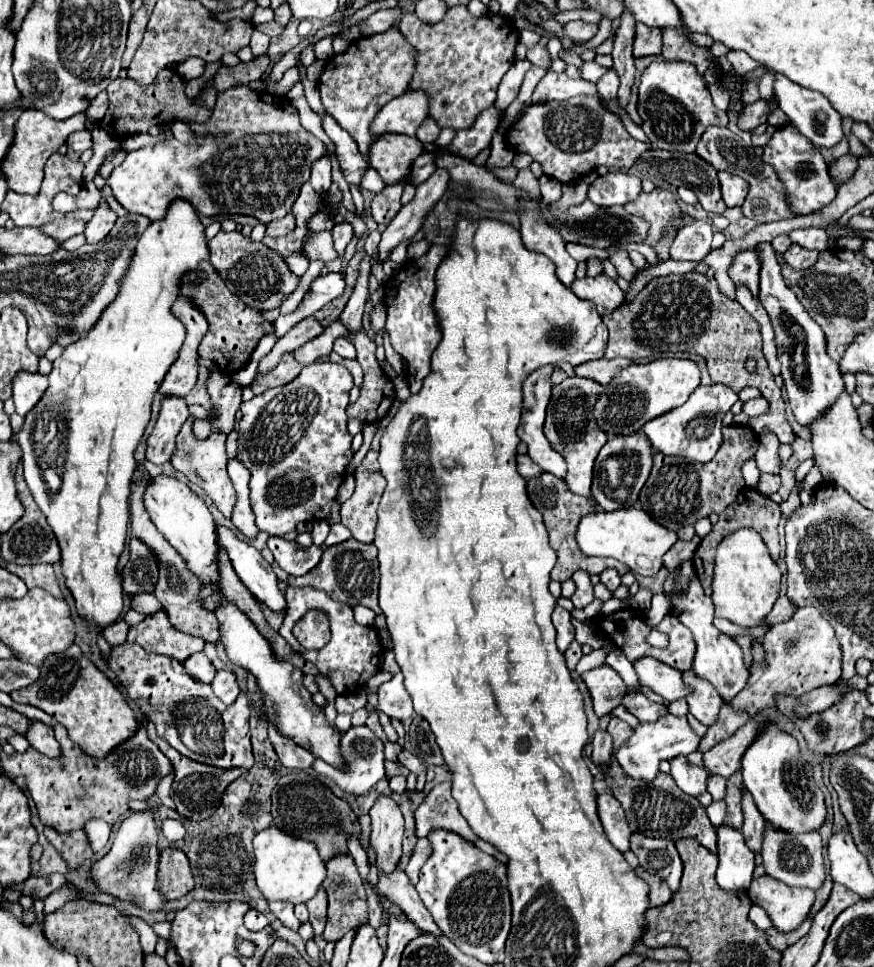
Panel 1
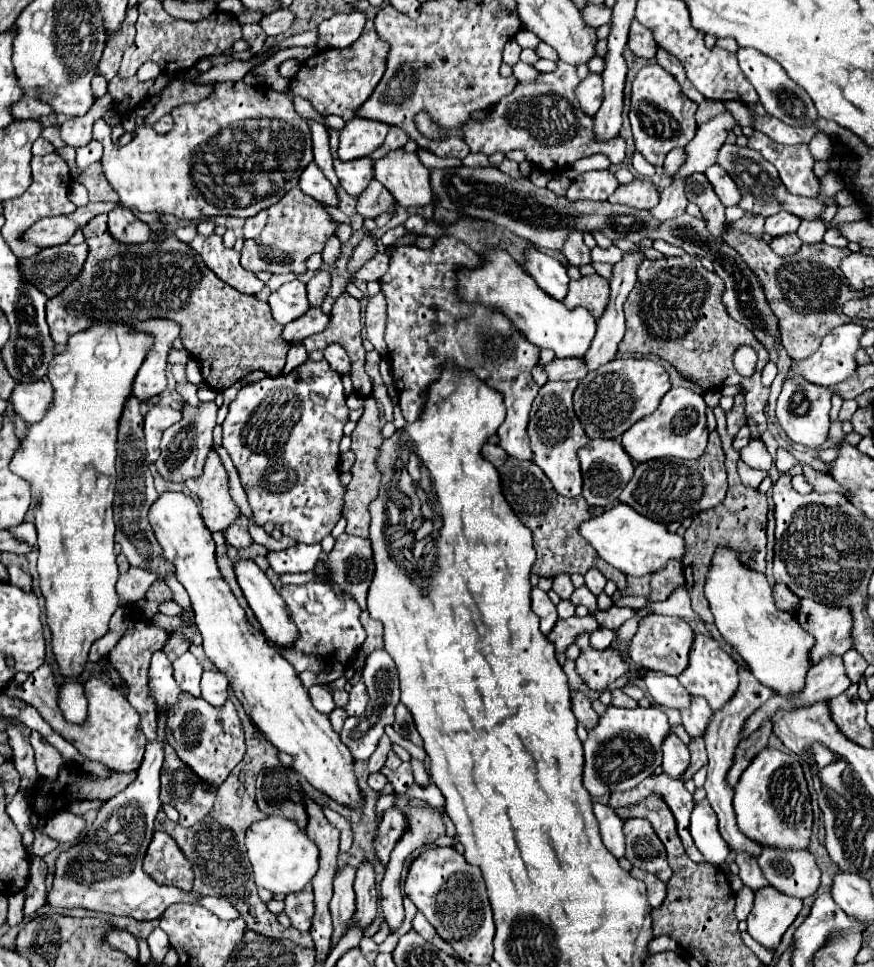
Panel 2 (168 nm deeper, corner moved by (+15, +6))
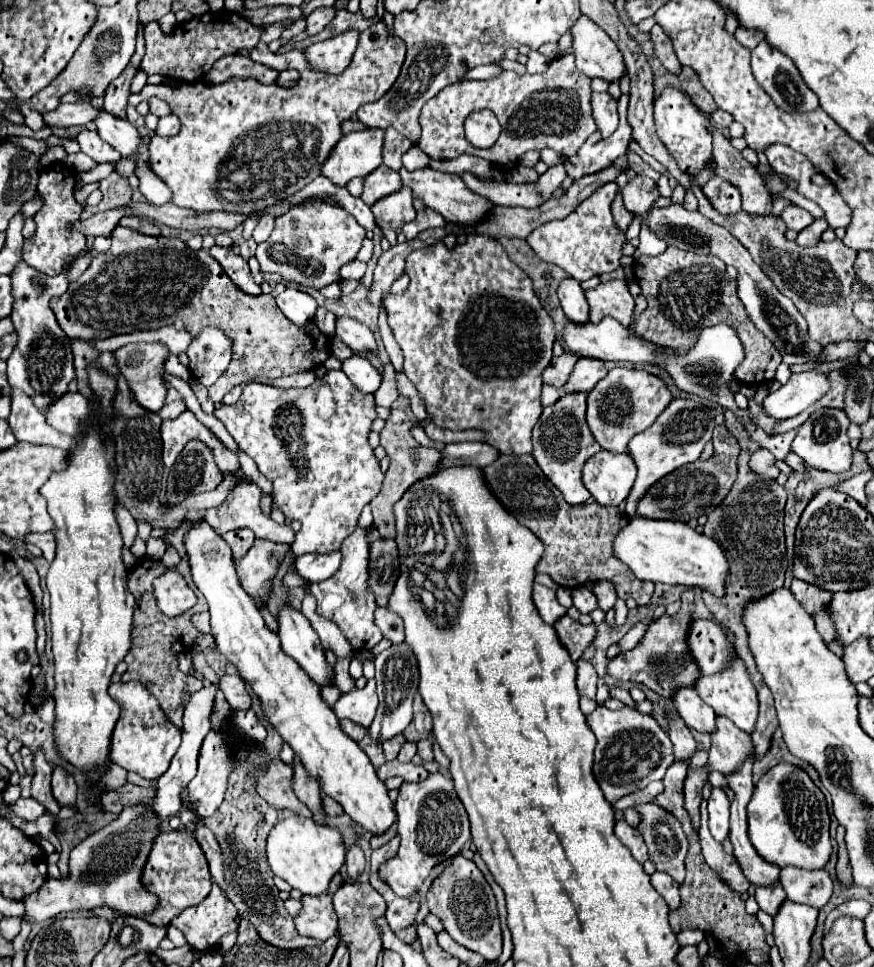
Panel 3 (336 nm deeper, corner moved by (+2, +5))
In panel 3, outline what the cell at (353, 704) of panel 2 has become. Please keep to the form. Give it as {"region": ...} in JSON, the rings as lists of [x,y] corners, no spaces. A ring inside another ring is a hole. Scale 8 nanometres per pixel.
{"region":[[[368,680],[366,688],[352,690],[340,696],[340,700],[332,706],[338,720],[350,720],[354,724],[360,724],[362,728],[368,728],[374,720],[378,708],[378,696],[376,696],[376,684],[374,680]]]}

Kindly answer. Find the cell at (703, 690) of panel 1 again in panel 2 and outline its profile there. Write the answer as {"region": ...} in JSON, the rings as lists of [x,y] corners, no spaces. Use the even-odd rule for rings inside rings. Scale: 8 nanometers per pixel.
{"region":[[[691,697],[691,705],[689,709],[681,709],[681,719],[683,719],[683,727],[691,737],[699,737],[703,735],[709,717],[711,717],[711,709],[709,703],[703,697]]]}

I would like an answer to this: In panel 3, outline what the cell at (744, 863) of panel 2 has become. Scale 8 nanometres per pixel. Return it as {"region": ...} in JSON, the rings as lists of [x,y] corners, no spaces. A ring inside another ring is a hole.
{"region":[[[780,884],[772,886],[772,888],[756,888],[754,898],[756,898],[760,910],[774,916],[778,912],[778,906],[782,906],[782,902],[786,900],[786,892],[782,890]]]}

